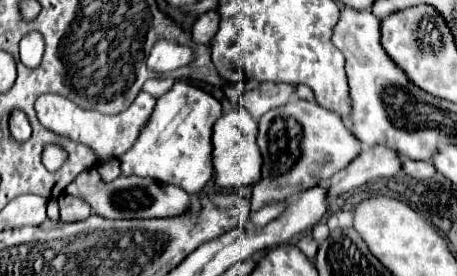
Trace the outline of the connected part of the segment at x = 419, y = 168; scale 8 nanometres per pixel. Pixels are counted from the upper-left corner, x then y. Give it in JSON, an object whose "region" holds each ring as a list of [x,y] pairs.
{"region":[[[403,161],[403,173],[407,173],[409,177],[417,179],[417,181],[427,181],[431,177],[435,177],[435,167],[433,163],[427,161]]]}

